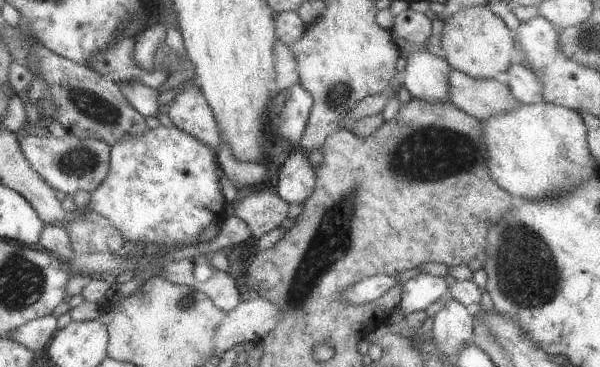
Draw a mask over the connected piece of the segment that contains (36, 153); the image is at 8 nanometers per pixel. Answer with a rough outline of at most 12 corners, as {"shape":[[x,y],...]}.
{"shape":[[67,130],[16,140],[35,173],[67,196],[91,192],[110,147]]}

